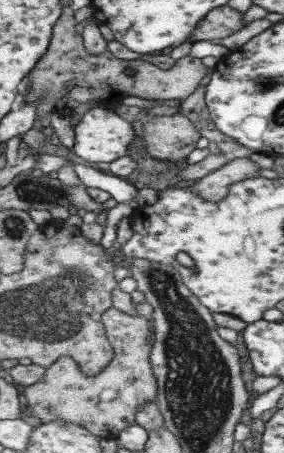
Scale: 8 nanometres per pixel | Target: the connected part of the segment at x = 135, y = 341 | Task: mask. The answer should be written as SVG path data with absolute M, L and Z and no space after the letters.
M112 307L102 313L102 322L115 352L106 369L96 376L87 376L75 359L64 355L46 369L42 380L23 390L28 407L42 422L65 420L86 427L99 437L118 436L121 430L136 422L142 405L157 400L159 388L151 362L154 342L148 342L150 335L156 334L153 321Z

